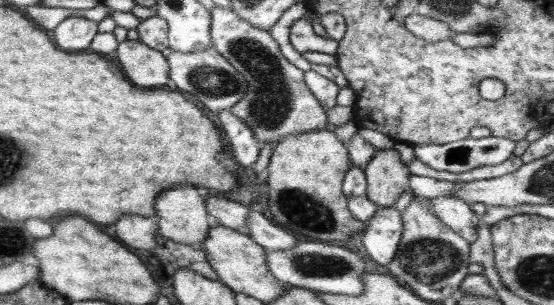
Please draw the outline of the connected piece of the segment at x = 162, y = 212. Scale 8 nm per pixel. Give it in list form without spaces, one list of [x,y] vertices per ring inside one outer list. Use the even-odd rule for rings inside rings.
[[[178,184],[172,190],[160,192],[154,203],[154,208],[156,208],[154,220],[158,224],[158,234],[174,240],[174,242],[200,246],[201,242],[207,237],[208,229],[212,228],[213,225],[213,220],[206,211],[205,199],[198,194],[196,188],[186,186],[186,184]]]

